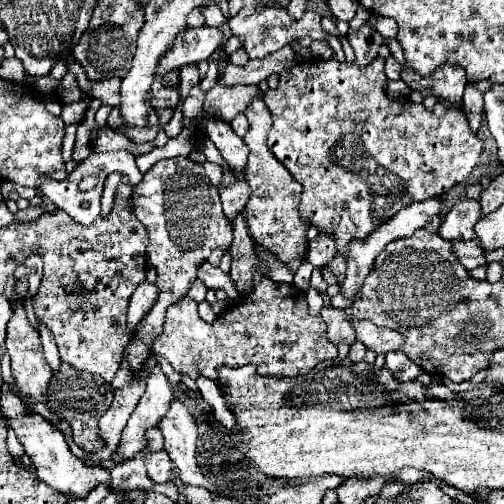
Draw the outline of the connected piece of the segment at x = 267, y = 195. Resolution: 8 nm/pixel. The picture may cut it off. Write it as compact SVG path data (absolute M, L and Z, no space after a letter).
M257 97L253 101L251 109L247 111L247 119L249 119L249 133L243 137L251 149L249 161L247 161L247 171L245 171L247 183L251 187L251 197L249 197L249 203L245 209L247 227L257 245L261 245L265 251L273 253L283 265L287 265L295 273L297 267L305 261L305 253L307 253L305 235L309 229L309 225L305 225L305 221L301 221L299 211L297 211L301 185L293 179L293 175L287 169L283 169L281 163L277 163L277 159L273 157L273 153L267 147L267 131L271 129L271 117L269 117L269 111L265 109L265 103L261 101L261 97Z

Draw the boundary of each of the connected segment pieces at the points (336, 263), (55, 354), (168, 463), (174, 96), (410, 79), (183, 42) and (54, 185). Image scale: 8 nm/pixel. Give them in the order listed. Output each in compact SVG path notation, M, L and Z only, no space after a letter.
M339 253L335 254L335 257L333 257L333 261L329 263L329 269L337 275L337 279L341 281L342 277L342 283L345 278L345 271L346 271L346 262L345 260L339 255Z
M38 320L38 323L44 356L53 374L57 375L58 367L61 363L57 345L49 329L41 321Z
M165 451L147 453L145 465L147 465L149 479L153 483L167 483L169 479L173 479L173 461L169 459L169 455Z
M155 79L151 85L151 107L153 109L175 109L175 105L179 103L181 91L177 89L165 89L161 85L161 79Z
M407 63L401 65L401 79L417 91L429 89L435 97L443 97L449 103L459 103L465 91L465 69L459 65L441 65L431 75L423 77Z
M211 27L185 29L175 37L171 47L159 59L155 77L163 77L171 69L185 67L189 63L199 63L209 59L209 55L221 47L221 39L223 35L219 29L211 29Z
M97 159L97 169L83 169L83 177L75 169L63 181L53 181L43 177L41 191L51 199L59 209L67 211L77 223L89 225L99 217L101 211L101 193L103 183L109 173L119 169L103 169L103 159Z

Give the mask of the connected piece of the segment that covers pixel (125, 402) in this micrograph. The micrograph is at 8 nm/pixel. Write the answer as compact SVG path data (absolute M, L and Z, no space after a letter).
M121 363L121 369L111 381L115 399L99 421L99 429L101 429L99 437L101 441L105 441L105 445L101 451L91 453L89 465L101 465L101 461L111 459L111 455L117 451L121 441L121 431L127 425L127 419L131 417L133 409L137 407L137 401L145 393L145 381L147 379L141 379L141 383L137 381L133 383L133 377L129 377L129 369L125 369L125 363Z

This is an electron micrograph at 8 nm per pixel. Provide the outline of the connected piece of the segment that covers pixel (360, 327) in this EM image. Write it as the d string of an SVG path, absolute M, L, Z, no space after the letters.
M357 321L353 323L357 339L371 351L379 353L389 353L401 349L401 335L397 331L389 329L377 329L373 323L369 325L367 321Z

